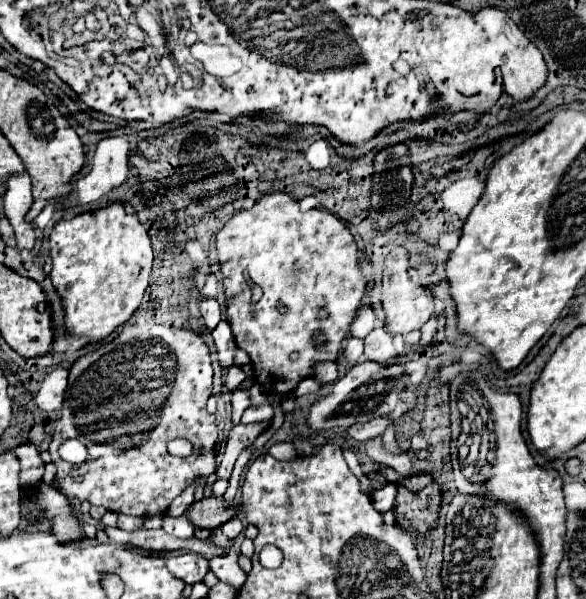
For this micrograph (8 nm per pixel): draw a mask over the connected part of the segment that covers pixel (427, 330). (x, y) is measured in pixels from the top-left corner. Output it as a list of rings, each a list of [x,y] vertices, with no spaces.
[[[433,316],[429,320],[429,322],[423,325],[423,327],[420,329],[421,339],[419,341],[419,345],[421,346],[427,345],[432,341],[434,333],[436,331],[437,323],[438,323],[438,318]]]

